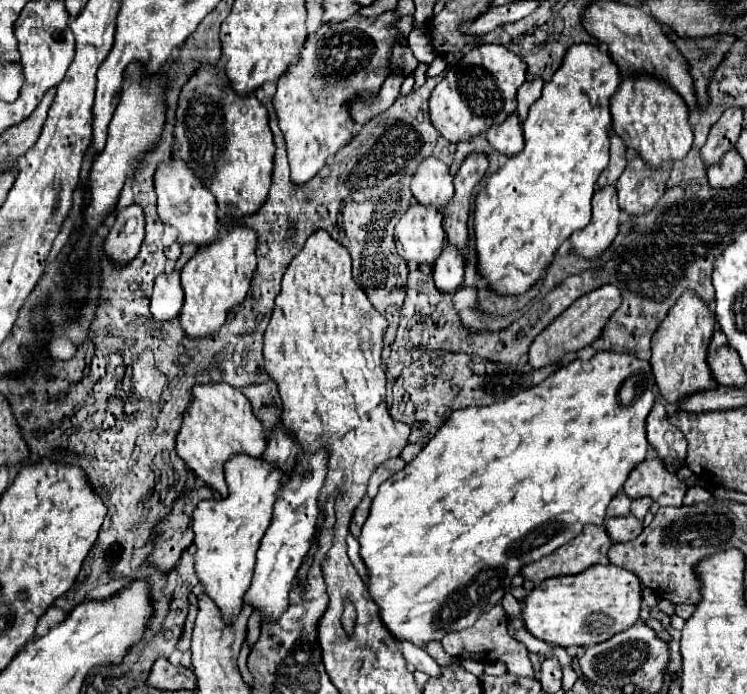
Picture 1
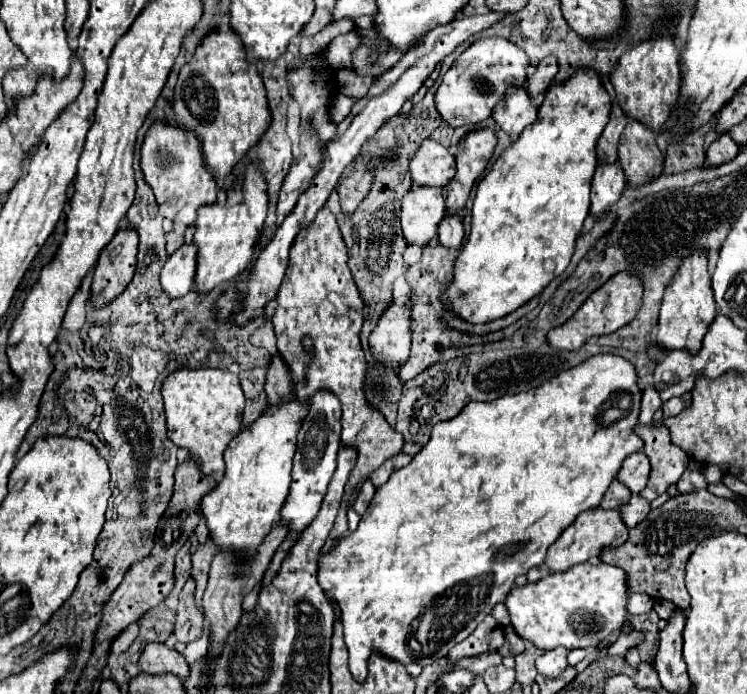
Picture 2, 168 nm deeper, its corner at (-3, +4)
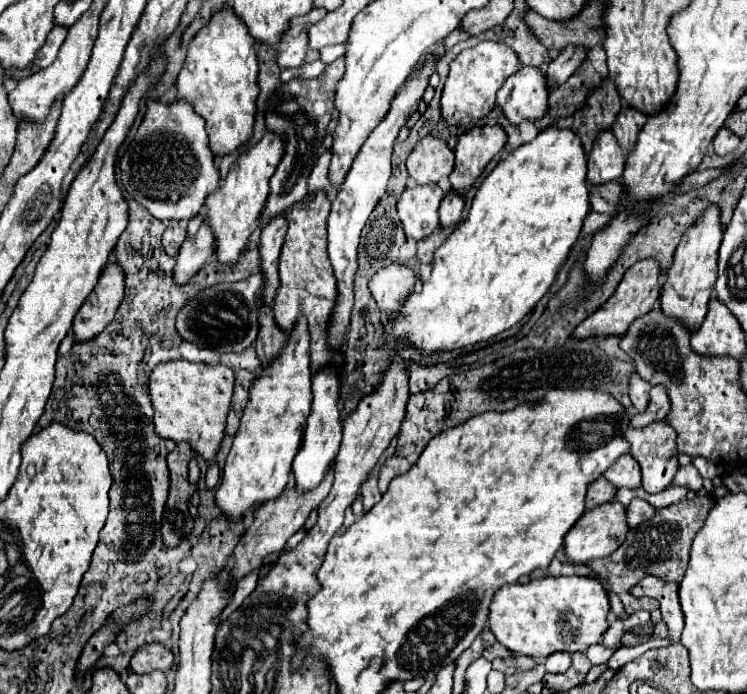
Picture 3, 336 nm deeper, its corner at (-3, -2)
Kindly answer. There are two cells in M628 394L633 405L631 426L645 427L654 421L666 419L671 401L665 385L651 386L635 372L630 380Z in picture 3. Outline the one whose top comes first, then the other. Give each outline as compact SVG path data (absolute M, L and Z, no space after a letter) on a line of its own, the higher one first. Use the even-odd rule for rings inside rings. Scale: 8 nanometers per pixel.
M637 372L632 375L628 394L633 403L633 411L638 413L645 412L645 409L649 406L651 388L650 383L641 379Z
M657 384L650 390L649 406L645 412L631 413L631 426L635 428L645 427L654 421L666 419L671 406L670 397L665 385Z

